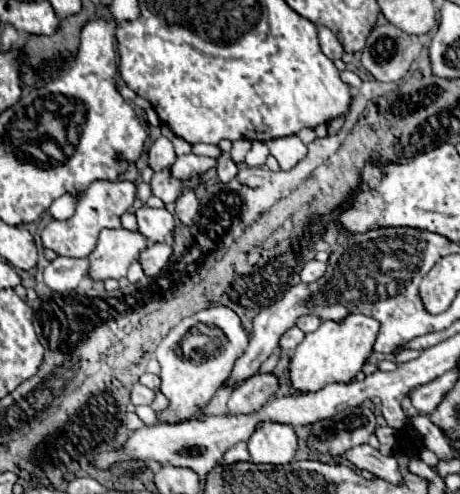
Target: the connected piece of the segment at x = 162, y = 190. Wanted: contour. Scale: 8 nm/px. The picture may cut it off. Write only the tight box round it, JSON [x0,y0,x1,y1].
[150,168,202,204]

